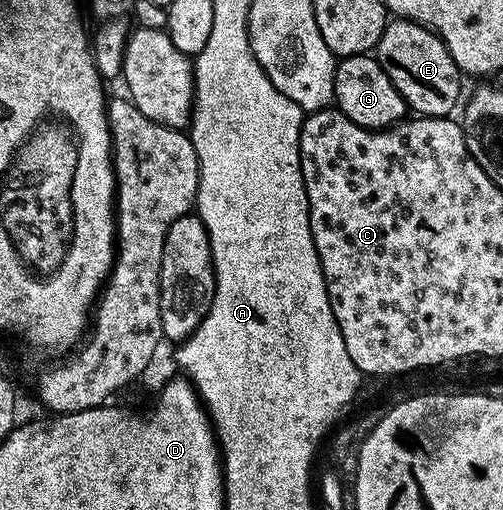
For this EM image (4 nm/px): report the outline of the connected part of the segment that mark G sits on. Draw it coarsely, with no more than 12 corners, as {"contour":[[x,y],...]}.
{"contour":[[371,54],[339,58],[334,105],[353,124],[385,130],[407,102]]}

